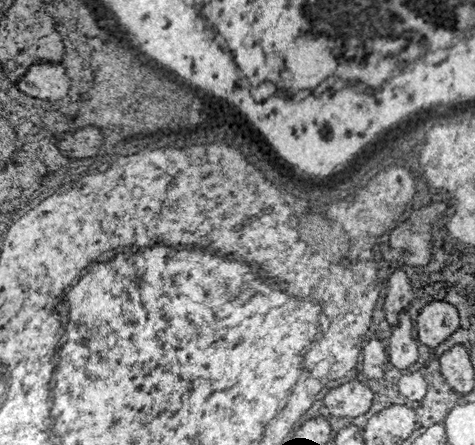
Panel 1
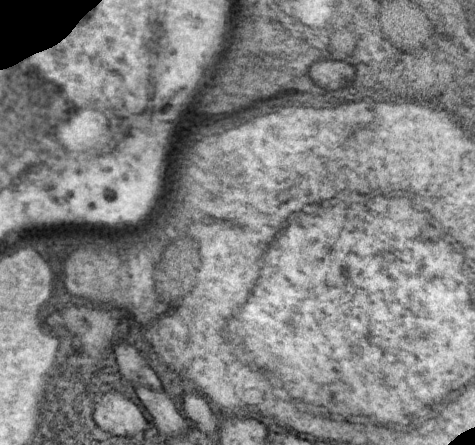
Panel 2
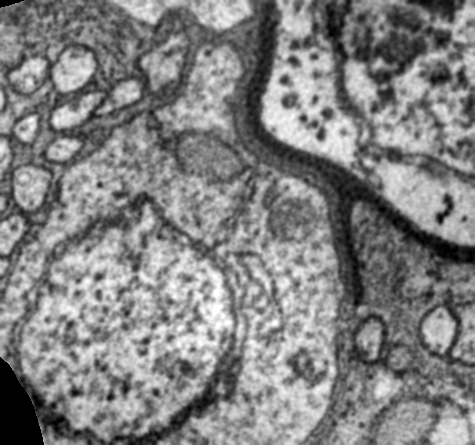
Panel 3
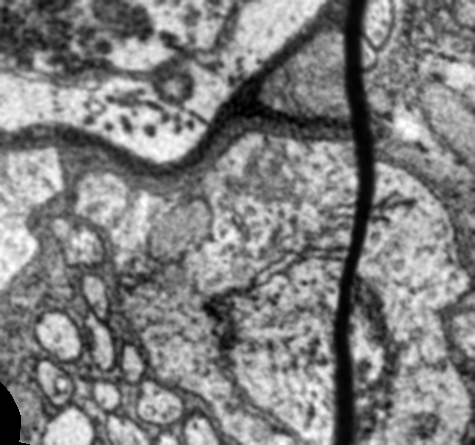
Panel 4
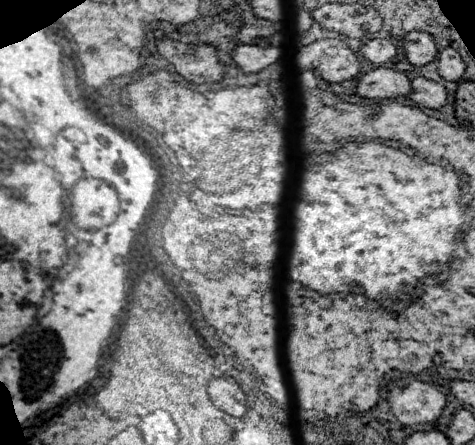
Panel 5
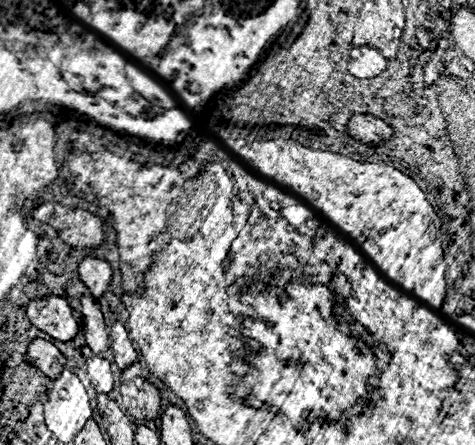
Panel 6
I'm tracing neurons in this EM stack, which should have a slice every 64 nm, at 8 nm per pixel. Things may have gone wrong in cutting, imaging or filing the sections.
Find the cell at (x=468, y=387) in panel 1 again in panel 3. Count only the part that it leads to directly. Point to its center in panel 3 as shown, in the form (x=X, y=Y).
(x=28, y=76)

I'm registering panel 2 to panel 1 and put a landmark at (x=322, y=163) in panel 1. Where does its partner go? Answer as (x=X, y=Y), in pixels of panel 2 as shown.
(x=131, y=213)

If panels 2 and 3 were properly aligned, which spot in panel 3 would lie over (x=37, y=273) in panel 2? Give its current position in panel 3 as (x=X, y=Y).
(x=224, y=16)

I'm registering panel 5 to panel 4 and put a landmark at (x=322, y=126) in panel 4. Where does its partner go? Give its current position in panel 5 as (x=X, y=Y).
(x=198, y=323)

